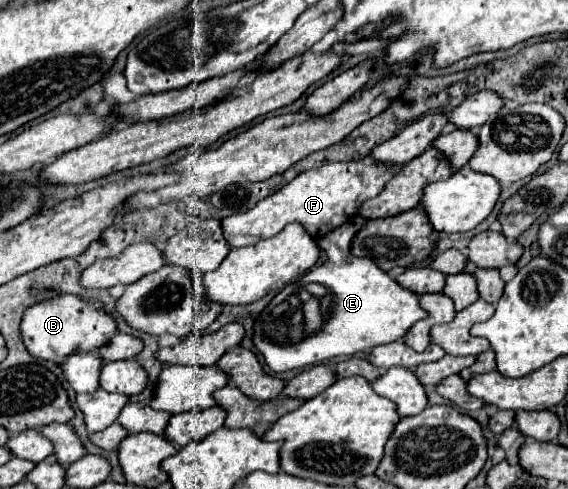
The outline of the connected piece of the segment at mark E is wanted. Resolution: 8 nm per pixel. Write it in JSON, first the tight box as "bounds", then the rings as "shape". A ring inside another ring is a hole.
{"bounds":[253,256,427,372],"shape":[[[349,256],[341,262],[325,260],[321,266],[309,270],[299,282],[283,288],[267,308],[257,316],[253,326],[253,346],[263,354],[265,364],[273,372],[287,372],[293,368],[305,368],[321,364],[327,358],[335,356],[353,356],[361,350],[375,348],[379,344],[395,342],[405,336],[405,332],[427,312],[419,306],[419,298],[401,288],[389,274],[385,274],[377,264],[365,258]],[[375,276],[377,282],[375,282]],[[305,284],[325,284],[331,292],[329,302],[321,306],[321,316],[317,322],[307,320],[303,312],[301,290]],[[291,328],[299,328],[295,336],[289,336]]]}

